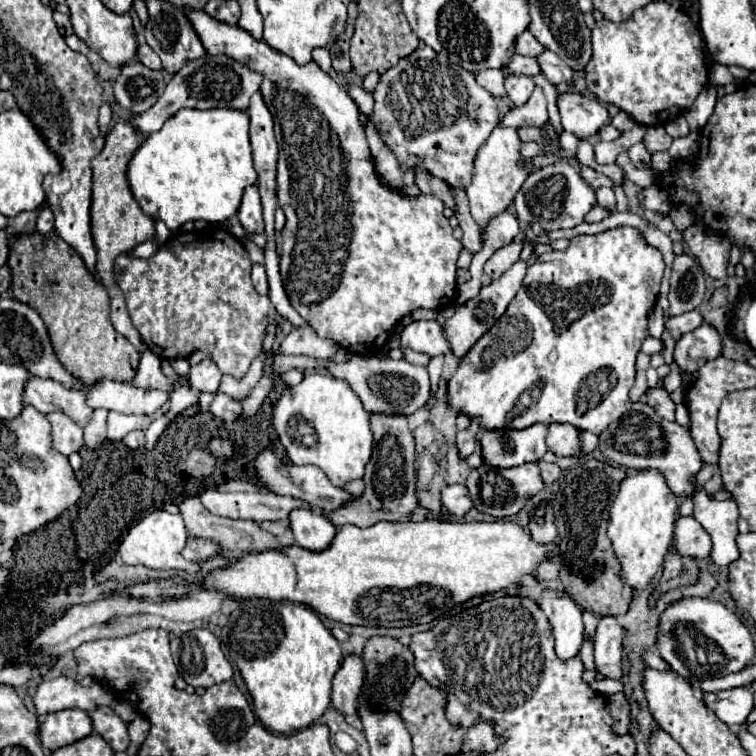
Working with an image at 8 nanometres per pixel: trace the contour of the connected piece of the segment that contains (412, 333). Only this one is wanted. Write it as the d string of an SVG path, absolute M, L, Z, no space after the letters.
M435 320L411 322L401 334L401 346L407 346L415 352L423 352L427 356L439 356L449 352L443 328Z

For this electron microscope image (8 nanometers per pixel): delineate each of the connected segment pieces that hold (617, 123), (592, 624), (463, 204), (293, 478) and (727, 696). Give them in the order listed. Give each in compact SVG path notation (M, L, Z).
M619 112L617 116L613 116L613 120L611 120L611 124L613 124L615 128L619 128L619 130L623 130L623 132L627 132L627 130L631 130L631 128L635 126L635 122L633 122L633 118L631 118L629 114L625 114L625 112Z
M583 610L583 622L585 622L585 638L589 642L595 640L595 630L597 630L597 624L599 624L599 618L595 614L589 614L587 610Z
M451 186L451 194L453 194L455 204L457 204L457 220L459 220L459 226L463 230L463 246L475 254L477 250L481 250L481 228L473 220L473 216L469 214L469 202L467 202L465 188Z
M263 450L263 452L255 458L253 466L255 466L255 470L259 472L261 482L263 482L271 492L281 494L281 496L301 498L301 500L309 502L311 506L315 506L315 508L319 508L319 510L321 510L321 508L333 510L333 508L345 504L345 502L351 498L351 494L345 494L341 488L333 486L317 466L295 466L295 464L285 466L285 464L281 464L281 462L275 458L275 454L269 452L269 450Z
M749 686L719 690L719 692L705 692L705 706L717 714L721 722L735 728L745 724L753 702L753 692Z

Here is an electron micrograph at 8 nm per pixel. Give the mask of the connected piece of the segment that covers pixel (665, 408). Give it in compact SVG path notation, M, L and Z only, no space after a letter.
M649 388L647 390L647 404L657 412L657 416L665 418L665 420L675 421L675 404L669 398L665 388Z

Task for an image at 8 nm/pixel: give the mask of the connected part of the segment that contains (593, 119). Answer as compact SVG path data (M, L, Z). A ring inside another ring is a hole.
M579 92L563 94L557 100L563 130L573 132L577 138L587 140L597 136L601 128L609 122L609 112L593 96L583 96Z

